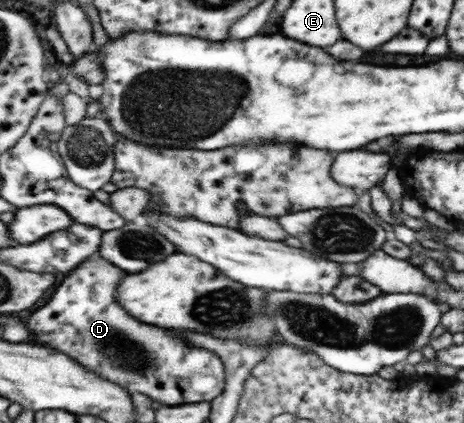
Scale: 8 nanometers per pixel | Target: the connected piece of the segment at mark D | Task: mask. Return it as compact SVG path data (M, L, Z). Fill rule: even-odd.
M87 261L77 271L69 273L65 277L57 294L41 311L37 311L29 319L29 327L41 335L41 345L65 351L67 355L73 355L75 359L81 359L87 367L93 367L95 371L105 379L113 379L115 383L121 383L123 387L129 387L129 391L145 393L145 395L161 401L165 405L185 405L185 403L199 403L199 401L211 401L215 399L223 387L225 387L225 369L221 359L205 349L189 347L183 339L177 339L179 335L171 329L153 327L149 323L143 323L127 313L127 309L117 303L117 287L129 273L121 267L113 265L111 261Z

